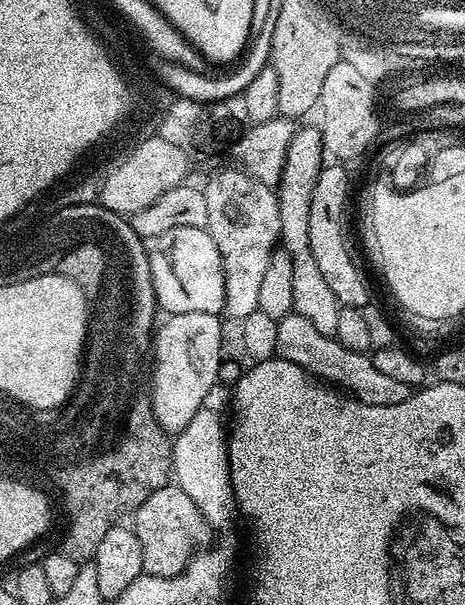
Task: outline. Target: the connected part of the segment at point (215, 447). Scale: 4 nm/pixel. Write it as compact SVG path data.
M202 407L198 410L196 416L192 418L192 420L189 421L189 424L187 428L184 428L181 433L179 433L172 444L172 462L174 458L174 470L172 466L172 472L174 475L174 472L176 474L175 481L177 482L177 485L180 486L181 490L184 491L186 495L189 496L189 498L196 504L198 508L200 508L200 512L204 517L208 514L212 516L212 514L216 514L218 512L218 518L222 518L222 520L226 520L226 518L230 518L230 508L237 508L237 501L234 497L234 486L231 482L231 470L230 470L230 455L229 455L229 443L227 435L224 436L224 428L222 426L221 422L221 415L217 412L214 412L211 409L206 409Z

